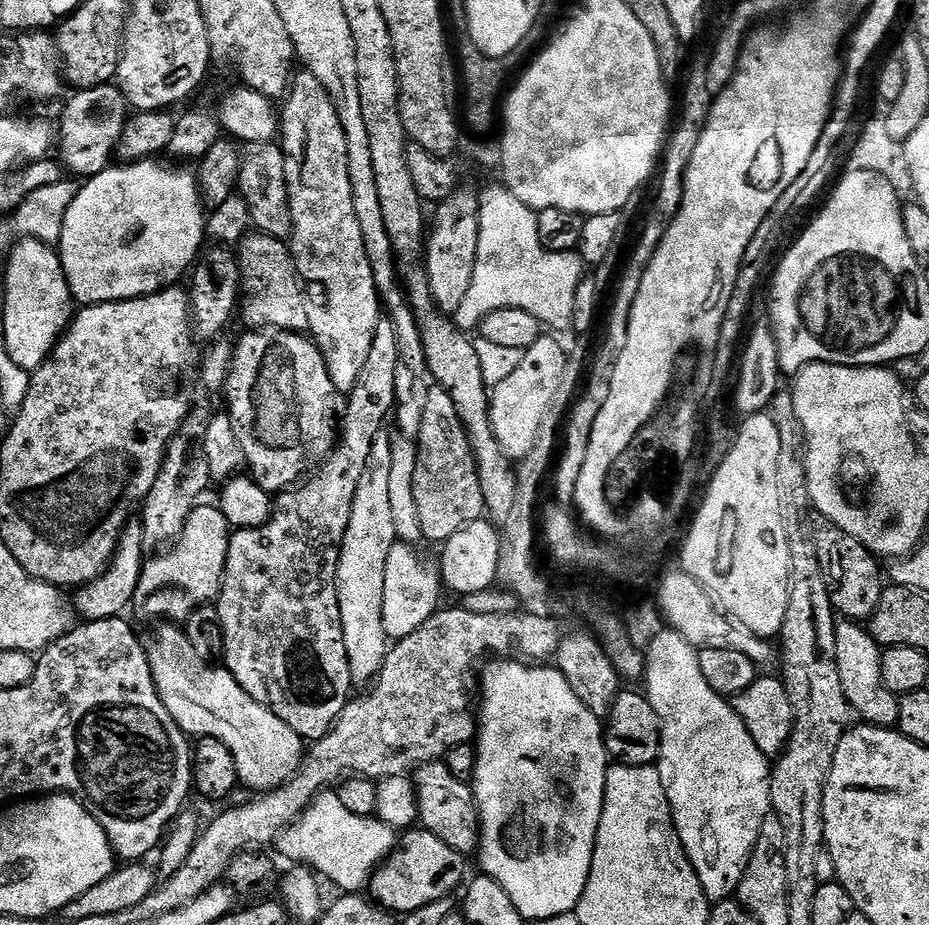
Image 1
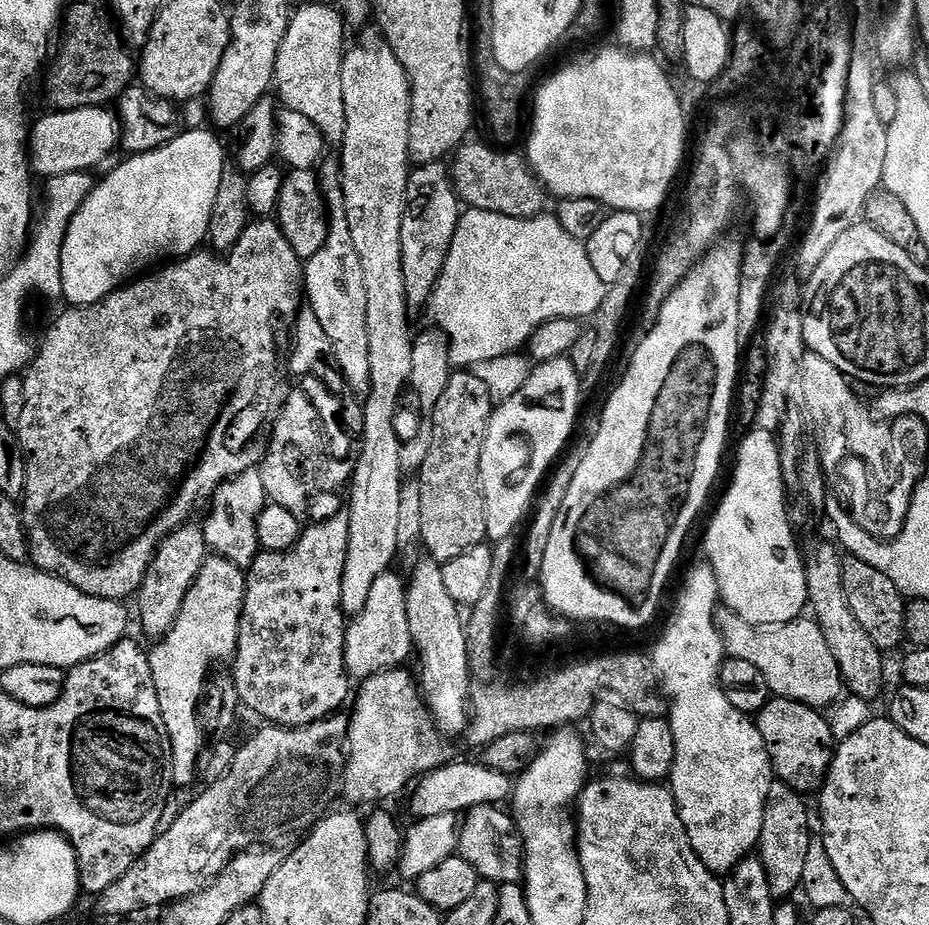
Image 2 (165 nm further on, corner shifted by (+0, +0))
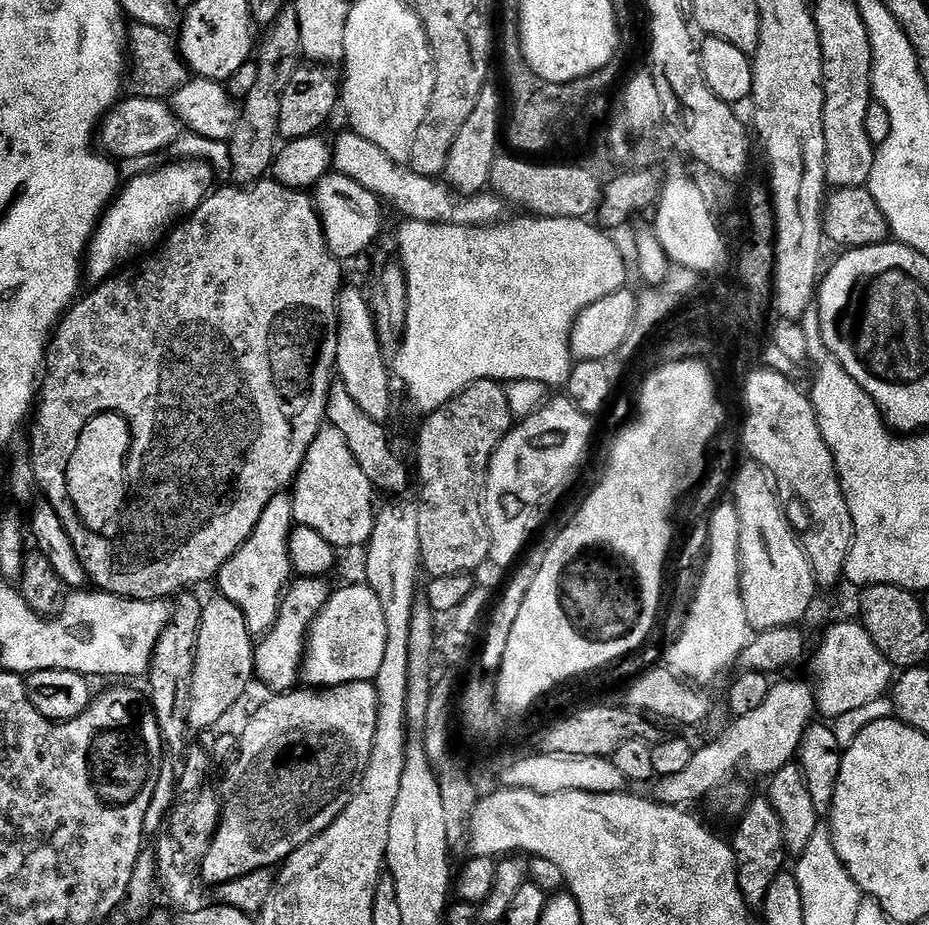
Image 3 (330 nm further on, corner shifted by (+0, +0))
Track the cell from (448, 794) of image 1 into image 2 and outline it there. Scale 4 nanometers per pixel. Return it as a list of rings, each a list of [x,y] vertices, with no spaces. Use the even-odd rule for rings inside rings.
[[[495,804],[474,806],[463,813],[458,855],[474,866],[482,880],[489,880],[498,886],[520,884],[524,879],[524,840],[516,829],[515,819]]]

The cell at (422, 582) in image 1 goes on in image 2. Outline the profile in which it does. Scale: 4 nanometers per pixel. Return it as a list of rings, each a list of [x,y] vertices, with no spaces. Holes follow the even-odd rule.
[[[396,570],[382,573],[370,589],[370,598],[357,616],[351,617],[346,634],[346,666],[353,681],[363,682],[379,672],[407,665],[414,649],[410,634],[410,618],[406,614],[408,589],[405,577]]]

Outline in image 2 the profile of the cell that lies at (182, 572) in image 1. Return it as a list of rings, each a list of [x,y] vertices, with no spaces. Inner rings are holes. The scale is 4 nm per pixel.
[[[215,554],[209,555],[204,561],[202,570],[199,572],[198,578],[195,579],[194,586],[186,594],[186,599],[182,604],[182,610],[179,611],[178,618],[174,622],[174,626],[164,636],[159,637],[155,641],[156,644],[153,648],[150,648],[148,652],[148,661],[150,662],[150,670],[152,671],[152,677],[154,678],[154,690],[158,690],[158,706],[162,710],[162,722],[166,722],[166,734],[170,734],[170,750],[172,751],[172,783],[177,789],[188,788],[195,782],[196,776],[198,780],[198,773],[202,768],[202,756],[200,760],[200,751],[204,748],[204,741],[206,741],[206,735],[203,729],[199,726],[198,714],[196,711],[199,709],[199,700],[204,697],[204,687],[208,681],[210,673],[213,671],[214,666],[219,660],[231,661],[236,654],[236,647],[238,646],[238,634],[240,633],[240,622],[242,614],[242,606],[245,600],[245,582],[247,575],[243,569],[240,569],[228,559],[224,559],[221,556]]]

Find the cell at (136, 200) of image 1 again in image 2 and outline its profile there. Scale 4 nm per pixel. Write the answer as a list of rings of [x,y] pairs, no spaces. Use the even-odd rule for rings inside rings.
[[[204,128],[184,130],[158,150],[129,155],[125,164],[118,165],[104,181],[100,180],[95,185],[74,214],[62,246],[63,299],[68,300],[69,305],[98,302],[124,287],[137,274],[169,258],[190,256],[207,241],[210,213],[214,211],[214,198],[218,194],[218,182],[222,182],[222,170],[226,163],[224,148],[215,136],[217,133],[208,131]]]

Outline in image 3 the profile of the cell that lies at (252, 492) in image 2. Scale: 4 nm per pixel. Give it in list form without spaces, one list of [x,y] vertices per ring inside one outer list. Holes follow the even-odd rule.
[[[281,494],[270,498],[266,508],[262,510],[262,518],[258,518],[258,526],[254,526],[254,534],[250,534],[250,538],[238,549],[234,558],[230,558],[220,571],[219,595],[242,610],[253,638],[263,638],[272,629],[280,613],[284,593],[288,591],[293,579],[288,549],[288,539],[293,527],[291,495]]]

